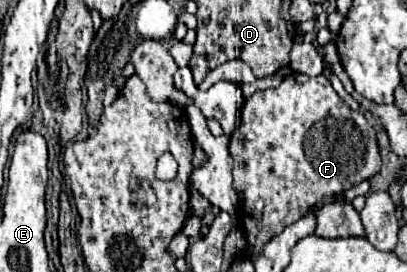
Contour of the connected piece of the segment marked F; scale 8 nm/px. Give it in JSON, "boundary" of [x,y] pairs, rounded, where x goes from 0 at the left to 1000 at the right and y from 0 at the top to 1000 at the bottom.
{"boundary":[[[713,265],[693,287],[688,316],[629,331],[595,390],[595,441],[585,478],[565,500],[565,574],[575,581],[570,640],[575,691],[600,713],[590,765],[595,853],[619,926],[639,926],[668,868],[688,860],[703,831],[737,809],[786,728],[835,713],[894,662],[909,662],[934,625],[934,566],[924,485],[889,412],[870,412],[821,338],[801,279],[752,279]]]}

